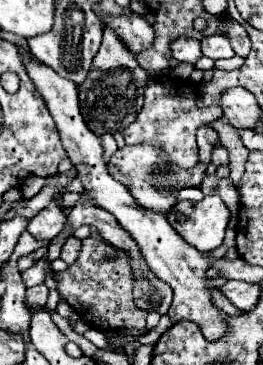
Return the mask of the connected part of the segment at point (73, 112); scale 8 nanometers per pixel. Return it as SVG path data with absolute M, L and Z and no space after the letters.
M24 51L22 59L26 65L26 71L30 75L30 79L34 81L36 89L40 91L42 99L46 101L56 129L60 133L62 145L68 153L68 159L74 163L76 171L78 171L78 179L82 181L86 195L102 209L106 209L108 213L112 213L116 217L116 221L130 233L130 237L138 243L142 257L146 259L150 271L164 283L168 283L174 289L174 301L170 305L170 321L178 323L182 319L190 319L194 323L200 325L202 333L206 339L216 341L226 333L226 313L218 311L212 303L210 303L210 291L206 289L206 271L210 267L208 257L204 257L204 253L196 251L192 245L188 245L176 231L174 227L168 223L166 215L144 209L140 205L136 205L136 199L132 197L132 193L128 193L128 189L124 189L124 185L120 185L120 181L116 181L106 167L104 161L104 149L102 149L102 139L100 135L92 133L88 129L88 125L82 119L80 113L80 103L78 103L78 89L72 81L58 77L56 71L52 71L50 67L38 63L38 61L30 61Z

